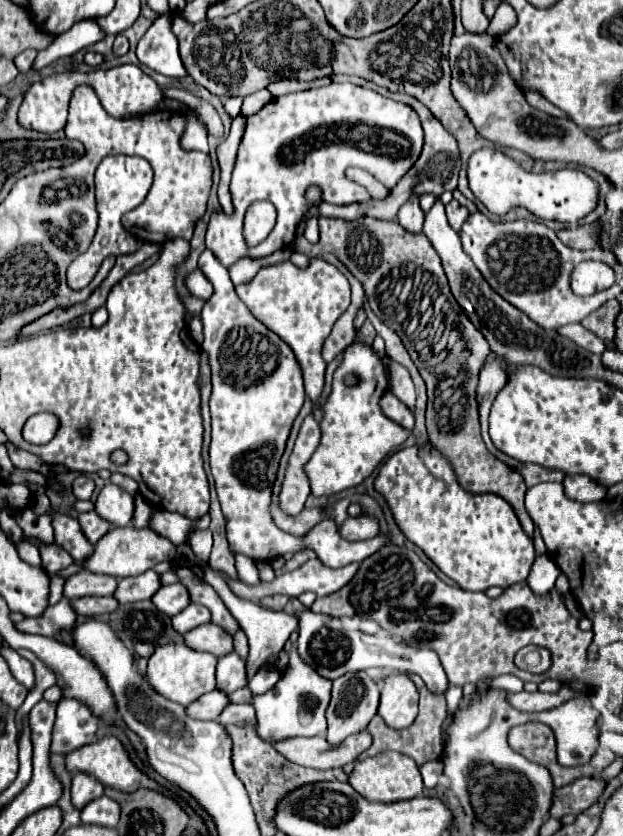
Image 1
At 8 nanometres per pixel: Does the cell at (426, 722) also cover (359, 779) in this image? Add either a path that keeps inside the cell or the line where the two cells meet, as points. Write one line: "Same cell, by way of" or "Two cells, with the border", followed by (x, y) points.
Two cells, with the border (359, 761), (385, 751), (396, 751), (412, 758), (419, 767)

